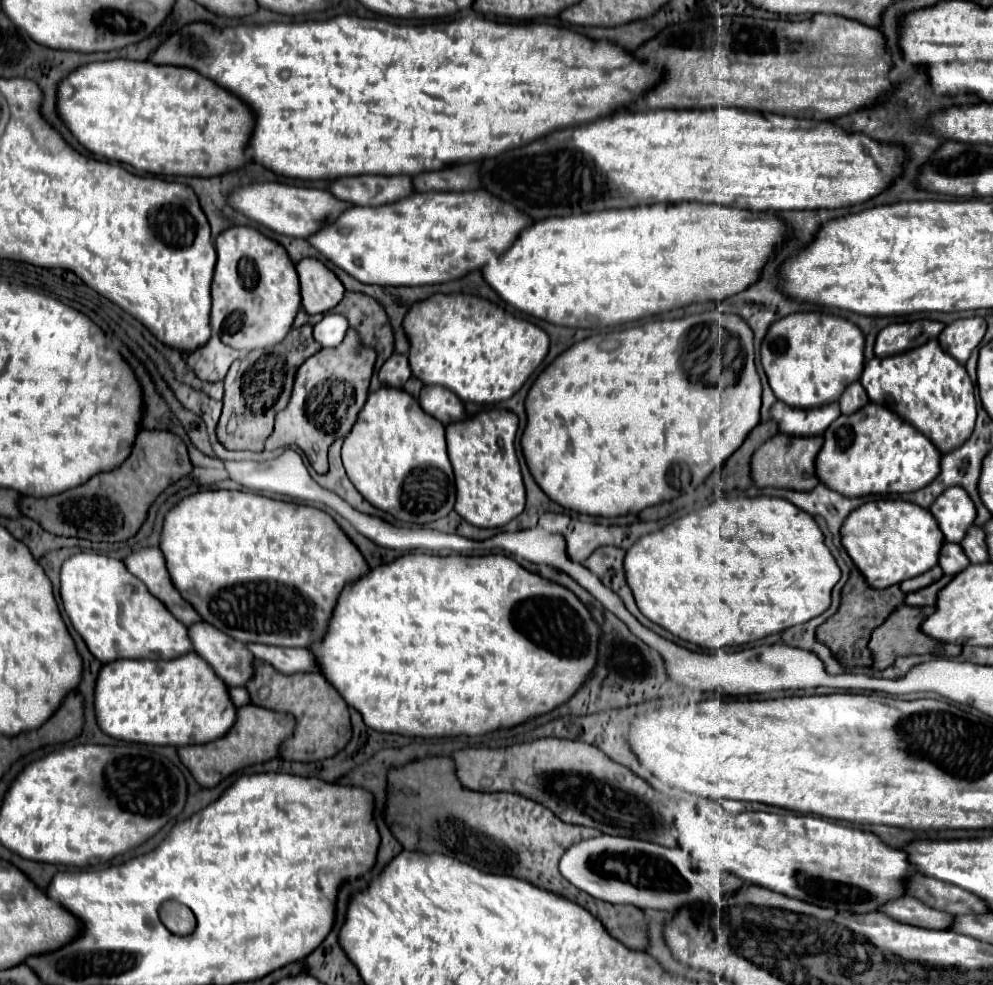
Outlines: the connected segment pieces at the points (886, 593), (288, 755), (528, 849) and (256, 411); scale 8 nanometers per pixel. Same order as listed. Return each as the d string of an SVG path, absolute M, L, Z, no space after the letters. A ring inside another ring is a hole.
M853 569L849 575L849 581L841 589L841 605L839 605L837 613L817 627L817 631L815 631L817 641L827 645L831 649L831 653L835 655L835 659L847 667L861 665L867 661L871 665L871 653L867 649L871 631L875 627L879 627L887 619L887 615L891 611L895 611L897 605L903 603L903 599L905 599L905 595L899 589L899 585L893 585L887 589L871 589L865 583L865 579L861 577L861 573L857 569Z
M255 659L253 677L245 683L253 705L291 713L295 717L295 731L281 743L281 759L287 761L321 761L339 753L351 739L349 707L343 697L319 673L293 673L285 675L269 663Z
M427 757L423 761L411 761L403 767L391 767L387 773L387 797L389 795L393 795L393 803L385 803L385 823L405 849L443 853L487 873L527 879L537 887L549 889L585 907L605 925L609 935L625 947L635 951L643 951L647 947L645 915L637 907L615 907L611 903L591 899L585 891L571 887L571 883L567 883L567 879L563 879L557 871L563 849L579 839L595 837L599 831L563 823L541 803L515 793L469 791L457 781L455 765L449 757Z
M301 325L293 329L283 343L267 349L255 349L247 353L243 359L237 359L227 377L225 383L225 395L223 395L223 413L219 419L217 439L223 443L225 449L249 449L249 451L263 451L267 435L273 433L273 421L275 415L287 407L293 377L299 365L321 351L321 345L313 339L313 327ZM233 411L235 411L235 429L233 429Z

